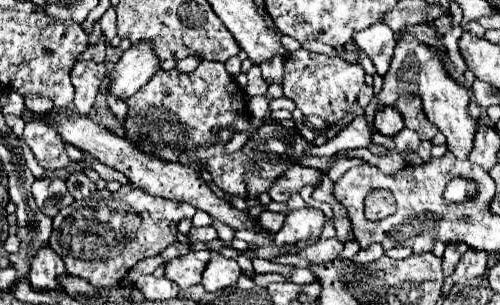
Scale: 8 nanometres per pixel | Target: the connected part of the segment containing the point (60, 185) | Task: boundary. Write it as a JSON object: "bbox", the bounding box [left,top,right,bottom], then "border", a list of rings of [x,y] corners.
{"bbox":[32,178,74,218],"border":[[[40,178],[32,184],[32,196],[48,218],[54,218],[62,208],[70,206],[74,198],[70,196],[64,180],[60,178]]]}

